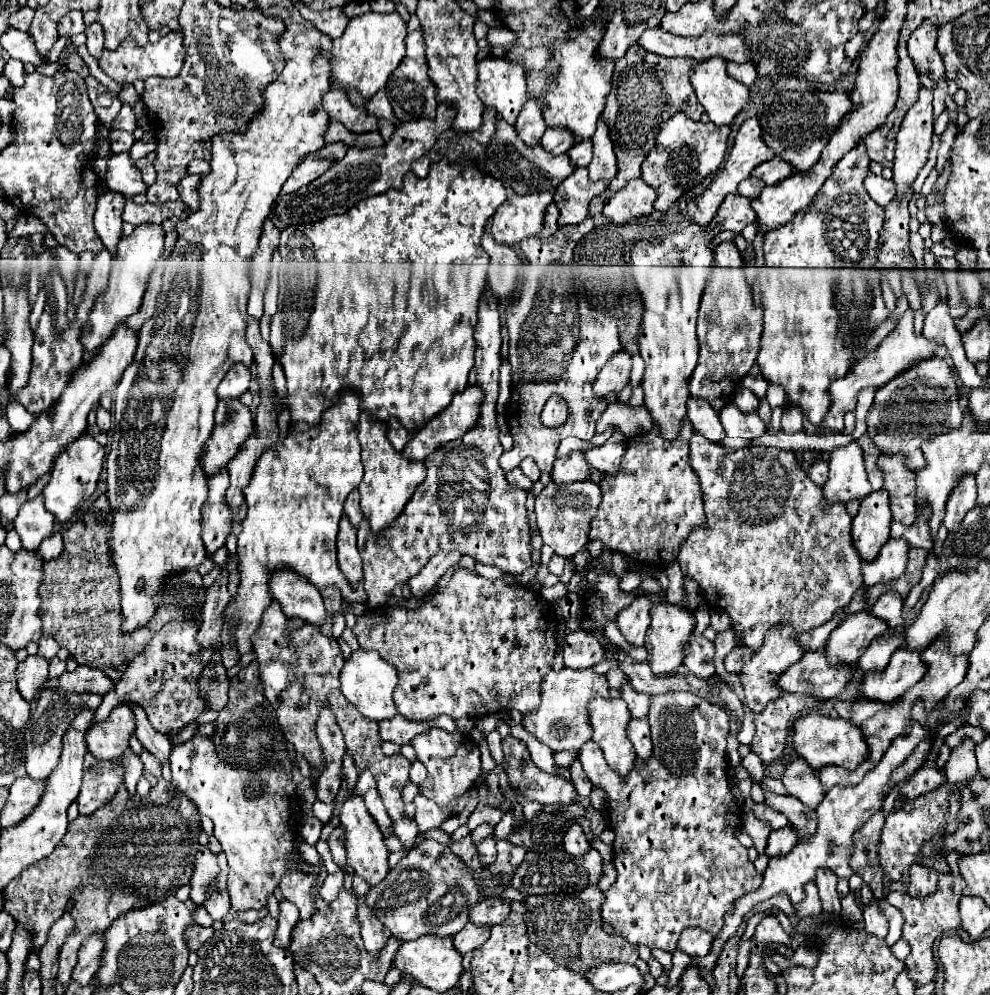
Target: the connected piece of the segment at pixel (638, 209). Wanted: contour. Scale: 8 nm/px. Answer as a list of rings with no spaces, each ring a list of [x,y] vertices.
[[[642,179],[628,181],[626,187],[616,191],[612,199],[604,205],[604,215],[612,219],[616,225],[626,225],[630,219],[638,215],[648,215],[654,211],[652,203],[656,201],[656,193]]]

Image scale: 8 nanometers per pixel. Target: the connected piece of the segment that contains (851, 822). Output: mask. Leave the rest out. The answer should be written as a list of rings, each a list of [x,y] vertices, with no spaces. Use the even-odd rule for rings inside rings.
[[[914,721],[912,725],[912,731],[900,739],[894,739],[892,745],[888,747],[888,751],[884,753],[882,761],[870,771],[866,773],[866,777],[854,787],[854,789],[830,789],[830,793],[826,793],[824,801],[816,807],[816,815],[818,815],[818,829],[816,829],[816,835],[810,837],[810,839],[804,839],[800,841],[786,857],[776,857],[776,859],[770,859],[768,863],[768,869],[764,873],[764,881],[762,885],[754,891],[754,893],[746,893],[746,897],[740,897],[736,903],[734,903],[734,909],[730,913],[730,917],[726,917],[726,925],[722,929],[722,933],[718,935],[718,939],[713,941],[710,953],[708,957],[694,957],[692,961],[698,963],[698,971],[704,975],[706,971],[712,971],[714,967],[714,961],[717,961],[722,945],[736,933],[738,925],[742,923],[742,917],[752,911],[758,903],[770,899],[772,895],[776,893],[788,893],[792,903],[798,903],[802,901],[804,897],[804,885],[808,881],[814,881],[816,877],[816,869],[820,867],[828,867],[832,869],[838,877],[850,877],[850,845],[852,845],[852,835],[876,813],[882,809],[882,803],[884,803],[884,789],[888,787],[888,781],[890,781],[890,775],[896,767],[900,767],[906,757],[916,749],[916,745],[926,739],[930,733],[926,733],[926,729],[922,729],[920,723]]]

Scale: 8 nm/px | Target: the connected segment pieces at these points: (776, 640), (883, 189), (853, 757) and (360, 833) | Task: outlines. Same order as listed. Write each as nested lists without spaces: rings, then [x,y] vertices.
[[[780,627],[766,633],[766,641],[760,647],[760,651],[748,663],[744,663],[744,667],[740,671],[740,681],[742,681],[742,687],[744,687],[746,703],[748,703],[748,709],[752,713],[762,713],[764,707],[768,705],[768,699],[774,699],[774,697],[782,695],[782,691],[778,689],[778,685],[774,685],[774,681],[778,681],[780,673],[786,671],[800,657],[802,657],[802,647],[798,645],[796,637],[782,637]]]
[[[870,173],[870,175],[866,177],[866,181],[864,181],[864,187],[866,187],[866,191],[870,193],[870,197],[874,197],[874,201],[876,201],[878,205],[882,205],[882,207],[884,207],[888,201],[892,201],[894,195],[896,195],[896,185],[894,185],[892,181],[886,181],[882,175],[878,177],[878,175]]]
[[[810,713],[794,723],[792,745],[794,751],[816,771],[826,765],[846,765],[848,769],[854,769],[854,765],[858,765],[862,757],[868,757],[866,741],[862,739],[860,727],[840,717],[826,717],[820,713]]]
[[[350,793],[350,797],[342,803],[340,825],[344,827],[344,843],[346,843],[346,853],[348,853],[348,865],[354,867],[356,875],[362,877],[368,885],[378,885],[390,871],[388,851],[384,847],[380,827],[376,825],[374,817],[370,817],[370,813],[366,813],[366,805],[364,805],[362,797],[356,797],[354,793]]]

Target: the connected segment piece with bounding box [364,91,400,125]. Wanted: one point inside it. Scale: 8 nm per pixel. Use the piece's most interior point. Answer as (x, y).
(378, 105)

